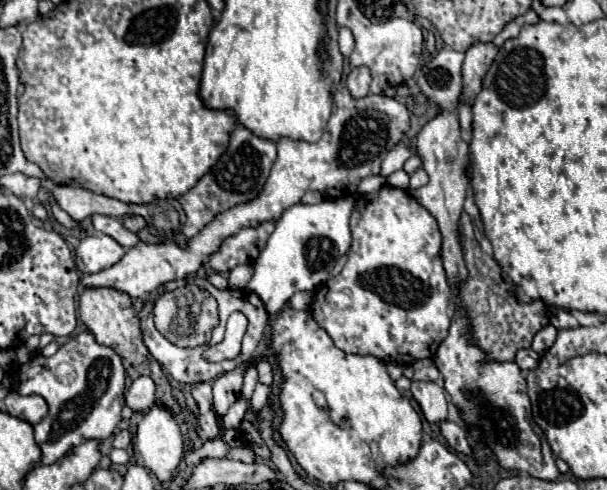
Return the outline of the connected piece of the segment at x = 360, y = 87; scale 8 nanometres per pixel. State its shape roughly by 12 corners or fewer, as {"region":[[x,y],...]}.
{"region":[[367,68],[351,70],[347,88],[353,98],[369,94],[371,74]]}

